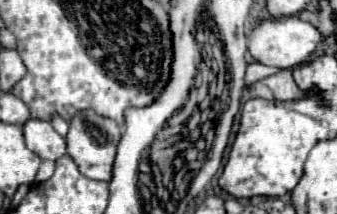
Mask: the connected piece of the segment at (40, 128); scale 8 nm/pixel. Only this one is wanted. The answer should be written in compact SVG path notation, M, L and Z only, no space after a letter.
M29 120L23 126L23 132L25 132L27 148L31 148L39 158L57 160L67 154L67 142L63 136L55 132L51 122Z

